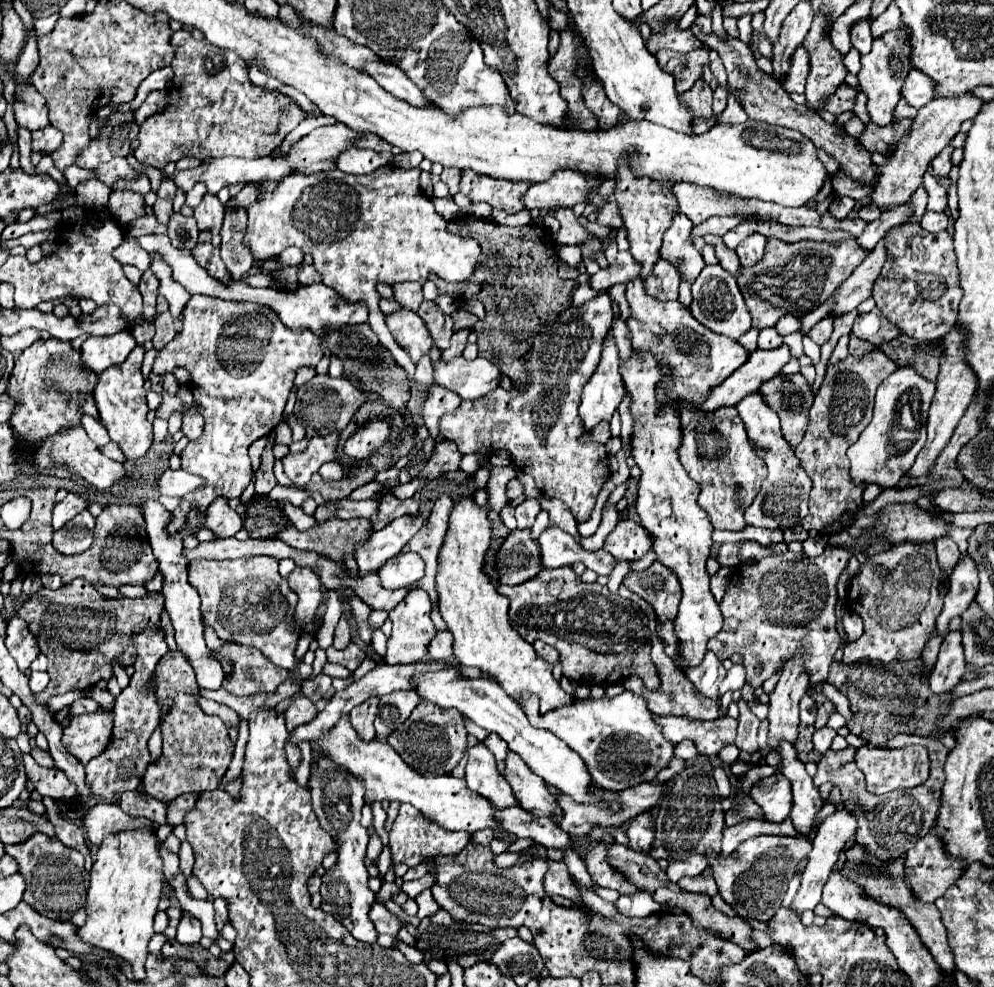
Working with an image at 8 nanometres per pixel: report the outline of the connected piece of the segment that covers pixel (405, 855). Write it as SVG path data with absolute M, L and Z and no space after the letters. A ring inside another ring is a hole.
M403 804L399 808L399 816L393 824L391 830L391 852L393 852L393 862L405 862L407 866L417 866L425 856L453 855L459 854L468 844L470 836L468 832L465 836L459 836L459 832L449 832L441 826L437 826L435 822L429 822L429 818L425 818L417 808ZM403 830L407 832L407 836L403 834ZM401 832L401 834L399 834Z

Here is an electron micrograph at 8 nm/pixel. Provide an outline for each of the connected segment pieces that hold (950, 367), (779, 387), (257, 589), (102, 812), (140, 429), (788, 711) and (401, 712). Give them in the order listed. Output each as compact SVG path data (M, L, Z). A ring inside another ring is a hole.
M953 328L945 336L945 342L949 342L949 350L945 350L945 354L941 358L939 376L935 382L935 396L933 396L929 420L927 420L927 442L925 442L923 450L919 452L913 468L909 470L911 476L925 476L929 472L929 468L935 464L937 456L949 442L957 422L961 420L961 416L965 414L969 402L975 398L975 392L977 392L977 376L973 374L973 370L969 370L969 366L965 366L965 358L961 358L961 330Z
M797 372L793 374L793 386L785 386L783 376L775 376L765 386L761 386L761 394L779 418L781 418L781 434L795 448L809 424L809 408L813 404L811 384Z
M265 556L241 560L197 560L189 564L189 582L201 596L203 626L217 632L223 642L255 646L269 662L285 670L297 670L300 680L308 679L313 672L311 665L298 664L295 646L299 632L293 624L293 610L297 594L287 586L287 580L277 572L277 560ZM281 594L287 602L287 612L281 618Z
M100 804L92 807L81 824L87 832L89 842L95 846L101 846L101 838L105 838L105 834L115 834L143 826L155 829L153 822L143 817L134 818L125 814L118 804Z
M137 346L131 356L121 366L111 366L109 370L99 374L99 382L95 388L95 402L99 408L101 424L107 428L113 442L119 444L127 460L141 458L151 448L153 442L153 424L147 420L147 402L145 402L145 388L141 376L141 362L143 362L145 348Z
M803 658L789 660L781 672L781 678L775 686L775 690L769 694L769 746L771 750L777 750L777 742L785 740L789 744L795 744L799 734L799 702L805 696L805 690L809 688L809 678L803 672Z
M415 690L405 692L391 692L383 698L383 704L375 718L375 730L379 738L389 736L395 728L399 728L409 714L419 706L421 696Z

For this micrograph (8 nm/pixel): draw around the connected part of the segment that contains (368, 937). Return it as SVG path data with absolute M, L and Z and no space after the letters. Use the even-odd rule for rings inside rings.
M319 758L317 766L311 770L311 796L313 796L313 810L321 822L321 826L331 834L337 842L337 864L323 874L321 884L321 910L333 914L355 940L365 944L377 942L377 930L369 920L369 908L375 902L375 892L369 888L365 860L365 848L369 842L369 832L361 826L361 808L363 808L363 784L349 776L347 770L335 766L329 758Z

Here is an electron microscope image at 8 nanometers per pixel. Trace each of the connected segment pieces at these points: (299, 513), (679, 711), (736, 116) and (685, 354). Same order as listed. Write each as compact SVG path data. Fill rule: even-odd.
M285 502L283 510L285 510L285 516L291 520L291 524L293 524L297 530L309 530L309 528L315 526L315 518L313 518L313 516L307 516L301 508Z
M653 636L651 642L653 642L651 660L657 666L661 686L657 690L647 690L644 685L640 685L640 678L632 675L623 681L625 690L631 690L633 694L645 698L649 710L653 714L659 714L659 716L689 716L689 718L697 718L697 720L717 720L717 718L721 718L723 716L721 704L719 702L713 702L711 698L701 696L701 694L697 694L697 690L693 690L693 684L689 682L689 678L683 672L679 672L675 668L675 662L663 652L663 646L661 646L661 642L659 642L657 636Z
M731 92L727 108L719 114L719 122L721 122L721 124L737 124L737 122L745 122L745 120L747 120L747 114L745 114L743 106L737 102L735 94Z
M641 278L625 282L625 298L631 308L627 328L631 330L633 350L651 352L653 356L657 356L659 362L669 364L673 370L671 376L677 378L667 378L659 388L661 404L679 400L681 406L685 402L691 402L695 408L697 402L703 402L709 396L709 390L713 390L713 386L719 386L725 378L729 378L729 374L733 374L733 370L747 362L749 352L737 340L713 334L711 330L701 326L679 302L659 302L651 298L643 288Z

